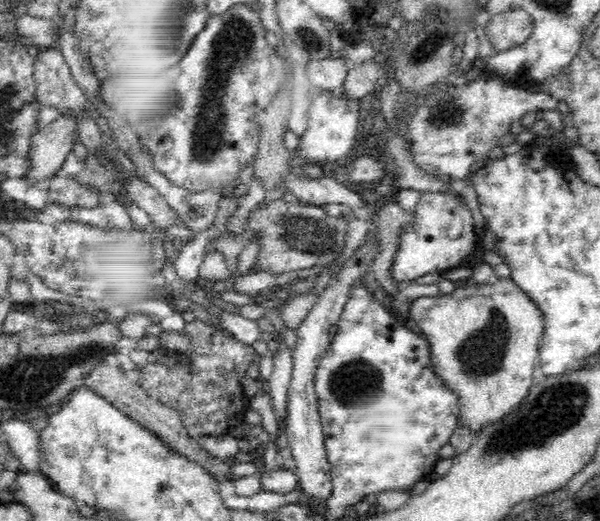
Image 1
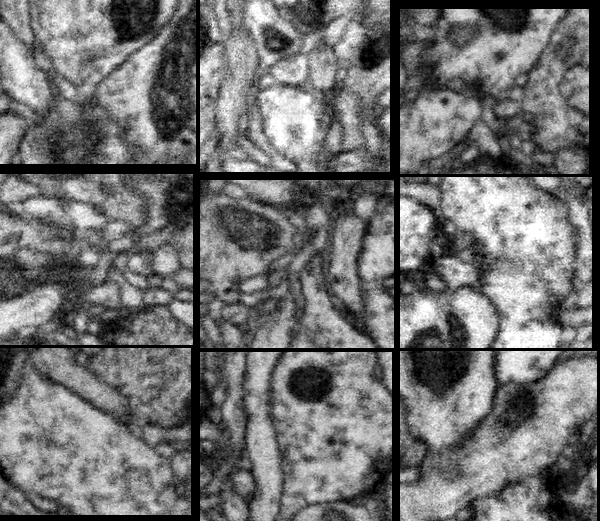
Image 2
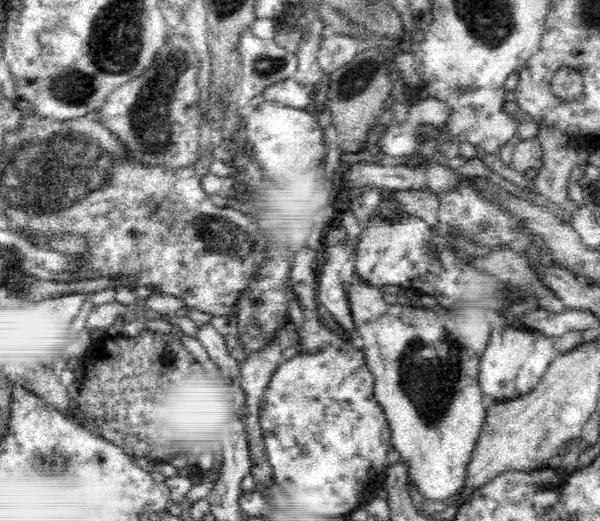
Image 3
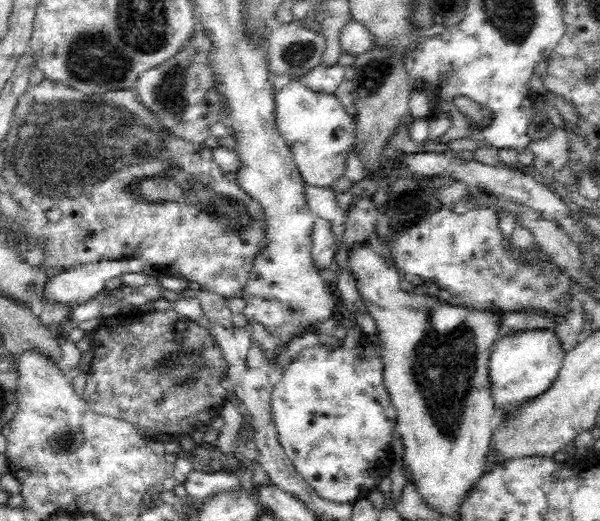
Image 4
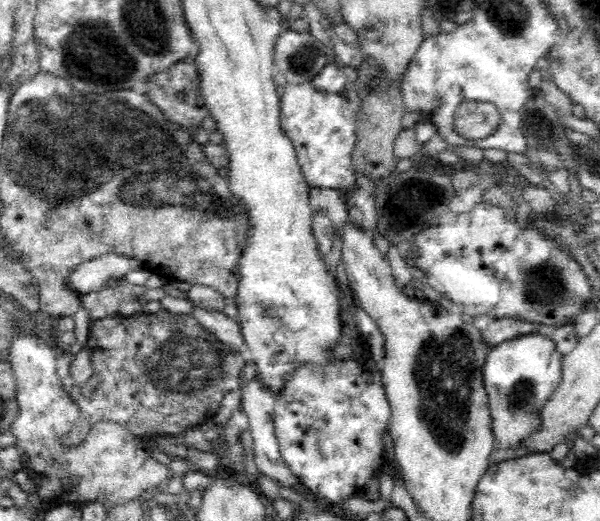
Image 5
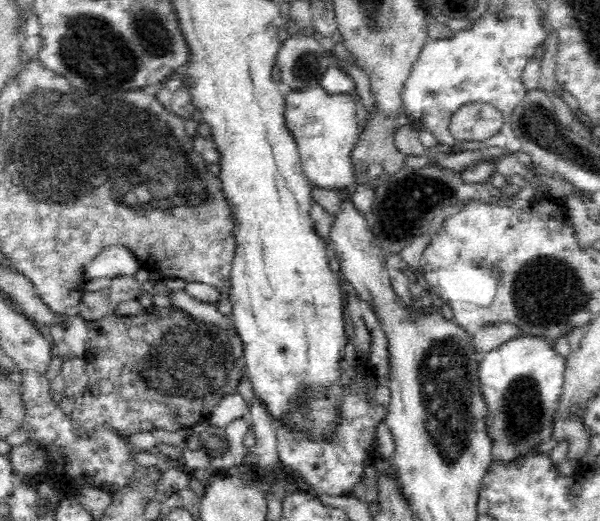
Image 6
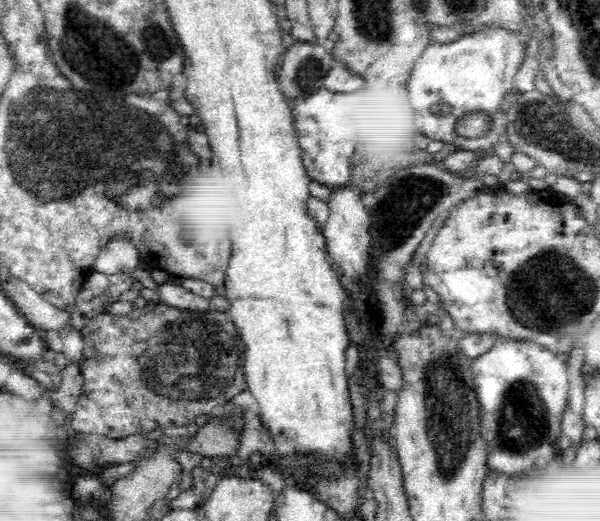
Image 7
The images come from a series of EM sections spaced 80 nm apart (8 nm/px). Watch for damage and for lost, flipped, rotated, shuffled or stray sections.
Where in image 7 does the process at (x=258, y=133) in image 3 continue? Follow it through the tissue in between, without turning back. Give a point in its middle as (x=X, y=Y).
(x=327, y=125)

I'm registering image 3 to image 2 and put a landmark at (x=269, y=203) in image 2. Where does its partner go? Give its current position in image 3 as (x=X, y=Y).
(x=256, y=214)

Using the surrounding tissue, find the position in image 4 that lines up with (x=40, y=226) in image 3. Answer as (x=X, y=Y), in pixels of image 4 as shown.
(x=59, y=201)

